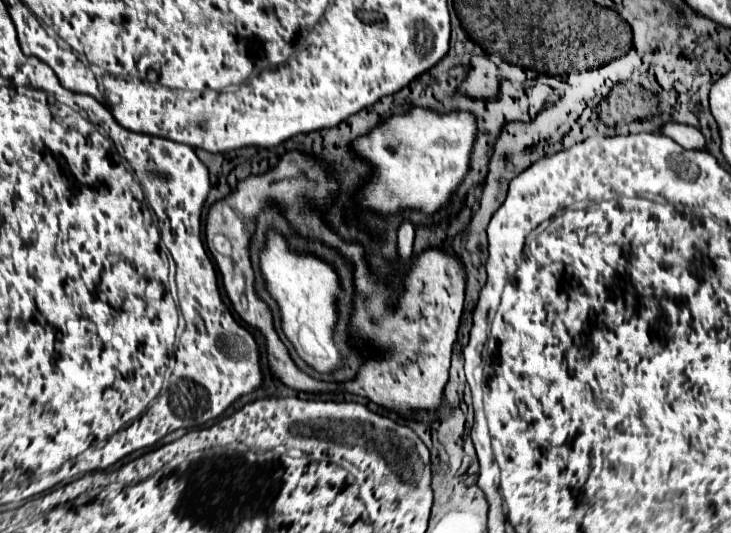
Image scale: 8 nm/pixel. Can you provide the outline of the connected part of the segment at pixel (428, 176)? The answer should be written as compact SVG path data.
M410 109L404 117L390 117L370 135L354 141L352 149L374 165L374 175L358 193L358 203L378 213L418 209L432 215L450 201L470 165L470 149L476 135L476 119L470 113L430 113Z

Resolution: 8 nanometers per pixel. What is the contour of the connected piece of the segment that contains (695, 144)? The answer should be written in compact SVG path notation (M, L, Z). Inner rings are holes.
M666 123L662 133L670 139L674 139L676 143L680 143L684 149L706 149L706 139L704 135L690 125L680 125L680 123Z

